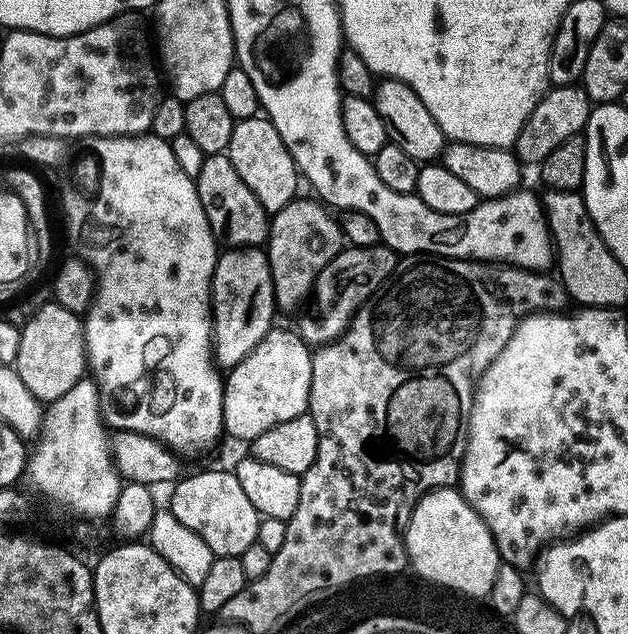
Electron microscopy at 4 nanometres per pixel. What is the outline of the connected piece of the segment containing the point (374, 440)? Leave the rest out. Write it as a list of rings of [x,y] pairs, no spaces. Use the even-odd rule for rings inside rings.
[[[409,253],[397,260],[392,274],[377,287],[375,294],[357,309],[343,332],[332,339],[337,341],[332,341],[312,353],[308,413],[314,419],[314,427],[318,431],[316,458],[301,476],[298,508],[286,523],[286,539],[282,539],[282,547],[278,547],[278,551],[272,555],[270,567],[266,567],[266,575],[262,575],[257,581],[249,581],[242,591],[238,591],[238,595],[234,595],[234,599],[230,599],[230,603],[226,603],[230,613],[236,615],[238,605],[262,601],[262,585],[274,585],[278,581],[278,573],[286,569],[286,563],[282,567],[282,559],[284,561],[290,559],[290,569],[294,569],[292,573],[304,573],[304,571],[310,571],[310,567],[312,571],[316,571],[318,565],[326,565],[328,557],[346,557],[346,561],[342,559],[342,567],[334,573],[354,573],[357,576],[377,570],[400,573],[407,566],[408,546],[404,543],[404,535],[408,532],[414,507],[424,498],[424,494],[432,492],[433,489],[455,486],[460,480],[460,463],[464,460],[464,448],[468,442],[468,416],[472,413],[474,382],[502,351],[502,347],[506,345],[510,335],[516,329],[518,316],[516,317],[515,311],[512,310],[512,305],[520,304],[526,309],[525,312],[532,313],[541,309],[558,311],[558,303],[566,303],[566,290],[563,284],[555,276],[552,278],[547,277],[548,275],[544,271],[517,269],[515,265],[461,261],[459,257],[435,257],[432,253]]]

